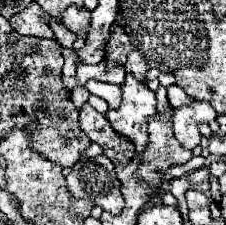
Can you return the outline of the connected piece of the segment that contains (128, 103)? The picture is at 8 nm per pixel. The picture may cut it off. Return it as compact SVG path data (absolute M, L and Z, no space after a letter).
M127 74L123 88L123 100L119 110L109 110L107 120L127 140L135 144L137 156L147 148L147 124L157 114L155 94L147 88L147 84L135 80Z

